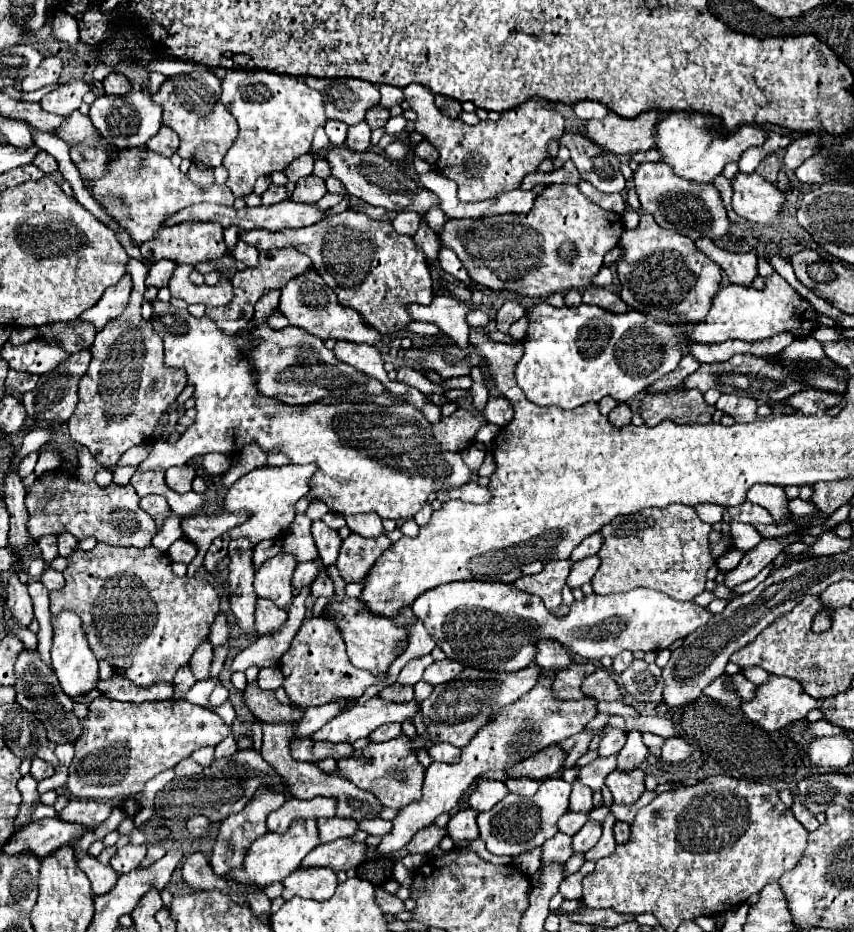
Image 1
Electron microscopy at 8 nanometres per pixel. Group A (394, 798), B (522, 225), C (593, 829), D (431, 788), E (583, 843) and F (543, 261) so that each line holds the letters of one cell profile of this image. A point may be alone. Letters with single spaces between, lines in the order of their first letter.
A
B F
C E
D

